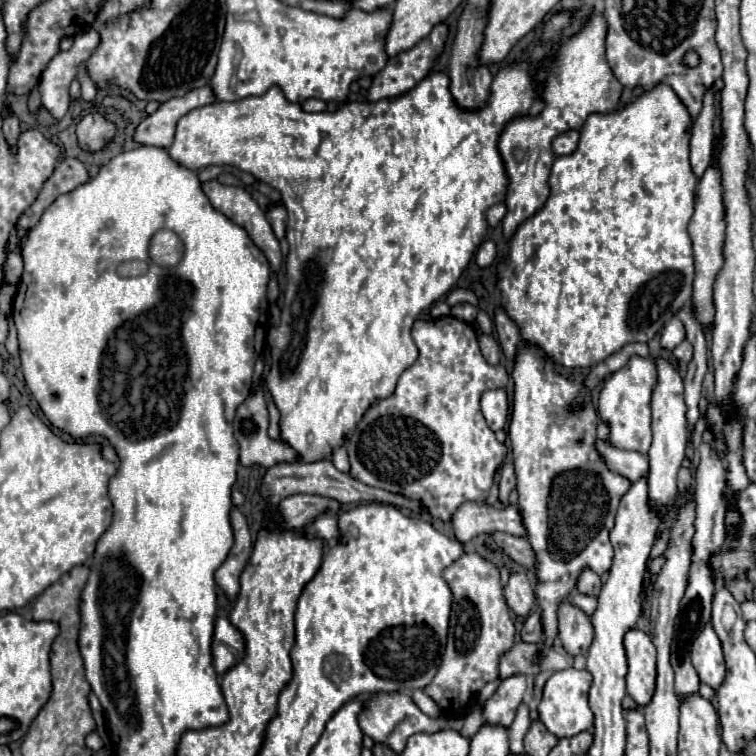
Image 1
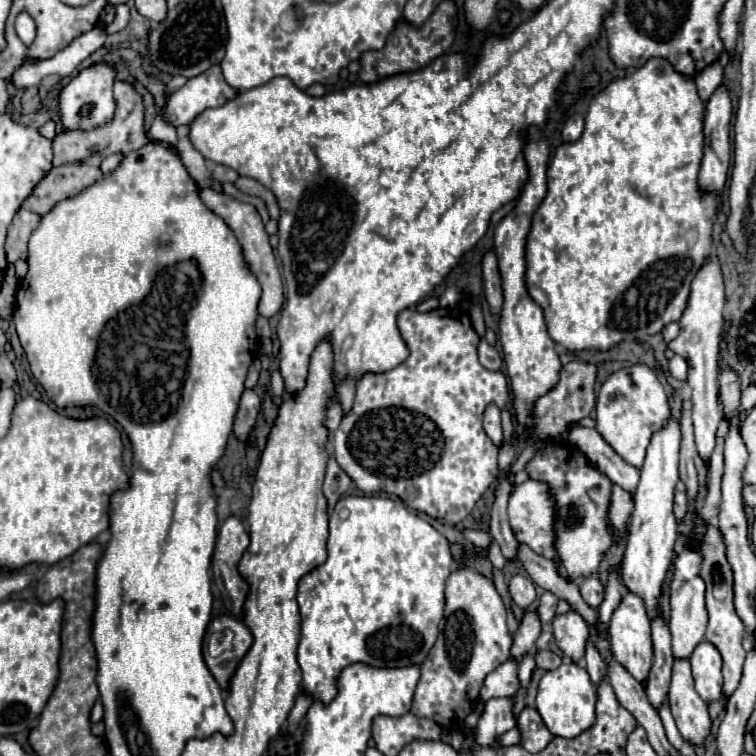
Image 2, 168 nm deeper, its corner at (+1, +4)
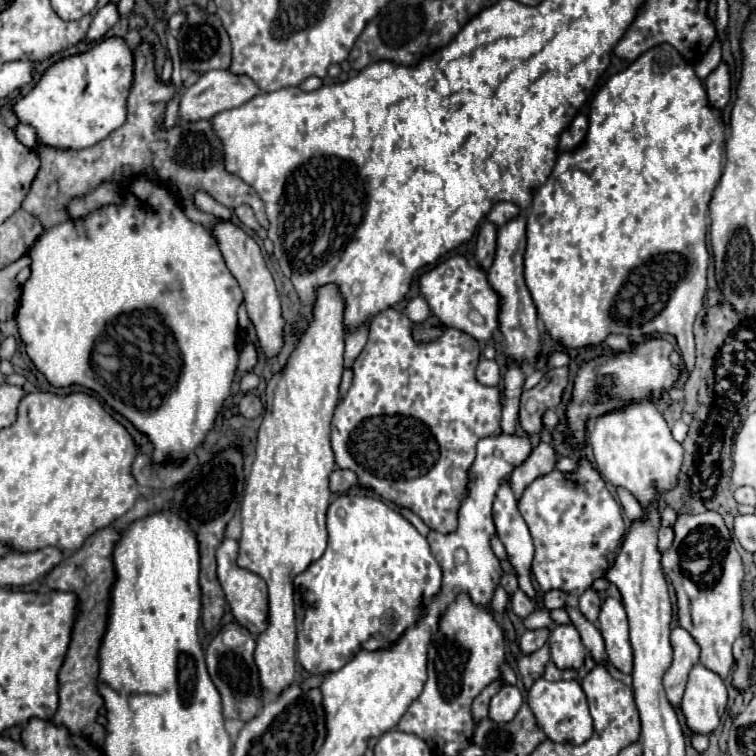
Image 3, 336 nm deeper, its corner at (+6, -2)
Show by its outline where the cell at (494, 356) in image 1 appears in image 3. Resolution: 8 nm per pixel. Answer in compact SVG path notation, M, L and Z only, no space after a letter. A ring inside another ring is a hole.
M479 360L477 364L477 380L485 386L497 386L499 380L501 380L501 374L499 374L499 366L495 360Z

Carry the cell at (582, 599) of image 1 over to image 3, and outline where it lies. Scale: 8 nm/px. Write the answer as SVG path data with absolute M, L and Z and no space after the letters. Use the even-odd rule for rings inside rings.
M535 610L531 616L527 616L525 618L525 628L529 628L529 630L541 630L541 628L549 628L553 624L553 620L551 620L551 616L549 616L549 612L545 612L545 610Z

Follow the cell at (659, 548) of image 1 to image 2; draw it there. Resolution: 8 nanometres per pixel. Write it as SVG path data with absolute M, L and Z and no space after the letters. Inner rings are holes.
M626 592L622 596L622 602L618 604L618 610L614 610L612 618L610 618L610 644L612 644L612 654L614 658L638 680L644 682L648 678L650 666L652 666L652 638L650 638L650 620L644 608L644 602L632 594Z

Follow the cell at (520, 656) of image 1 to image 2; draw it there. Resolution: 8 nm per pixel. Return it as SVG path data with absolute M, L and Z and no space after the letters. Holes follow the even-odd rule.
M536 652L536 664L542 670L556 670L562 664L562 658L554 652Z

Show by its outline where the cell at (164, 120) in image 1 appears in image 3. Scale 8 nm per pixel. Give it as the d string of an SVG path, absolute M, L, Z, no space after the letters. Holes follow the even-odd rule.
M209 70L199 76L199 80L185 88L185 94L181 94L179 102L179 120L181 122L197 122L197 120L209 120L215 114L223 110L237 108L259 94L259 88L249 80L247 76L233 76L229 70Z

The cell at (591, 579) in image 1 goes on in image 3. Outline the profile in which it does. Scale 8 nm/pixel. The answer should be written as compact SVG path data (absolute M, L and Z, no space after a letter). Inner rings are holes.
M587 588L581 598L579 598L579 610L583 612L583 616L591 622L597 620L599 616L599 610L601 610L601 600L599 600L599 594L593 590L593 588Z

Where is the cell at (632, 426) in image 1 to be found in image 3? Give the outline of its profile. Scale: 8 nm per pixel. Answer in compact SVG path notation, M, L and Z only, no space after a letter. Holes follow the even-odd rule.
M649 398L633 400L619 410L607 412L593 420L589 442L597 460L597 468L613 486L625 486L637 496L641 506L653 502L661 490L673 488L681 462L683 448L673 440L669 424Z

